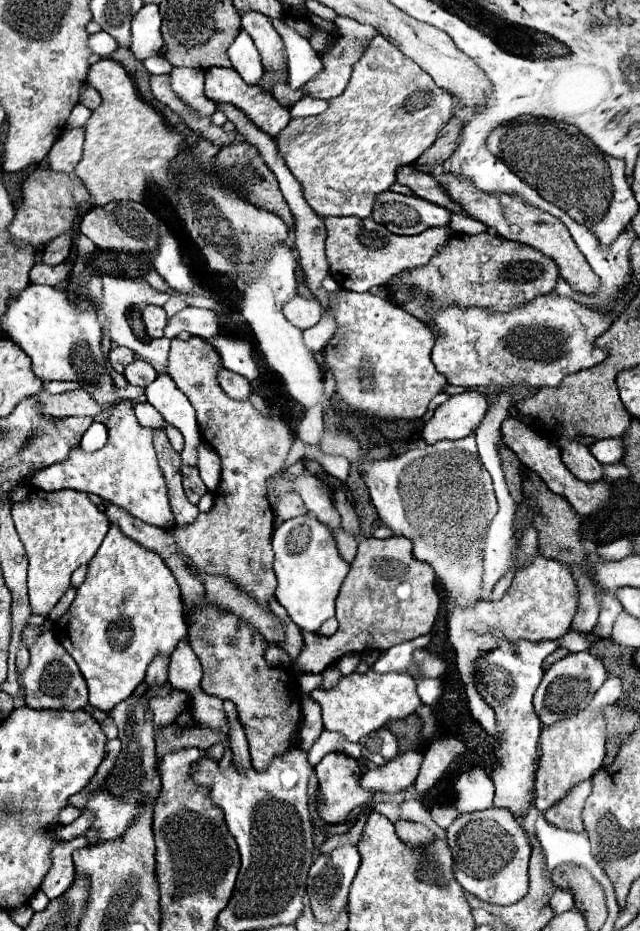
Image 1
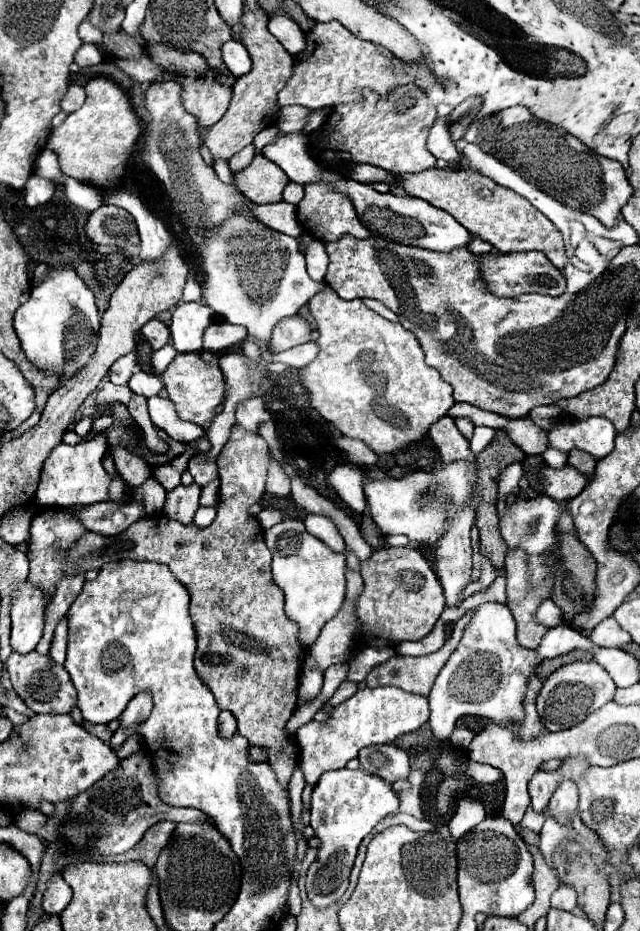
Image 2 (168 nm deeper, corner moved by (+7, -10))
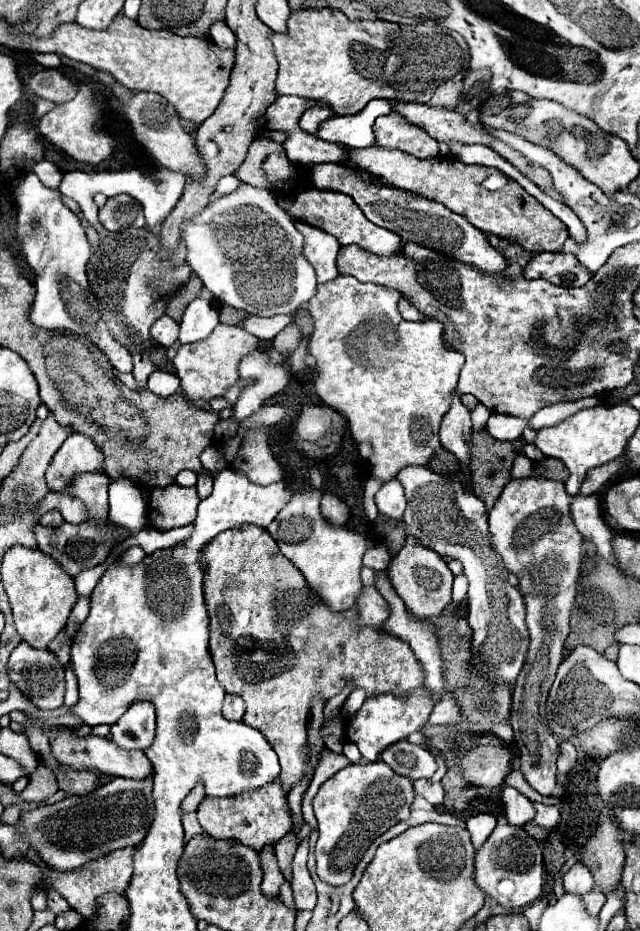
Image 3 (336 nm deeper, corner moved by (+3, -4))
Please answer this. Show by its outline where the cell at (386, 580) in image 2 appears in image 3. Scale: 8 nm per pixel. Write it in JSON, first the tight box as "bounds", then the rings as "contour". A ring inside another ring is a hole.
{"bounds":[389,544,453,616],"contour":[[[421,544],[417,546],[405,546],[389,564],[389,576],[393,582],[393,588],[403,598],[409,612],[415,616],[437,616],[441,610],[445,610],[451,604],[451,586],[453,586],[453,574],[447,566],[447,562],[433,552],[431,548],[425,548]]]}

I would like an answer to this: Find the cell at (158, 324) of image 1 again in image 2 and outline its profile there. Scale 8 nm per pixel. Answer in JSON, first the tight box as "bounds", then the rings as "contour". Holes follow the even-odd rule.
{"bounds":[141,318,169,350],"contour":[[[157,318],[149,320],[149,322],[141,328],[141,332],[143,332],[143,336],[149,340],[149,344],[151,344],[153,350],[159,350],[159,348],[163,348],[163,346],[169,342],[169,328],[167,328],[161,320],[157,320]]]}

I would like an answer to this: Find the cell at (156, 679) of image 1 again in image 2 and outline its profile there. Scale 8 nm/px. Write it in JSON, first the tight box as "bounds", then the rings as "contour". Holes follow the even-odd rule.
{"bounds":[121,692,153,730],"contour":[[[139,692],[137,696],[133,696],[127,704],[127,708],[121,714],[121,726],[125,726],[127,730],[133,730],[135,724],[141,724],[149,718],[153,708],[153,700],[151,700],[151,692]]]}

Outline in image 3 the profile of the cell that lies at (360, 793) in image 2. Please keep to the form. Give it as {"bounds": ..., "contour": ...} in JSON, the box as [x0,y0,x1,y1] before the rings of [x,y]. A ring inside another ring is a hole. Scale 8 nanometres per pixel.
{"bounds":[313,760,413,886],"contour":[[[381,760],[373,764],[351,764],[331,776],[313,800],[319,822],[319,840],[315,848],[317,876],[331,886],[347,884],[369,844],[397,822],[409,818],[413,798],[413,782],[395,774]]]}

